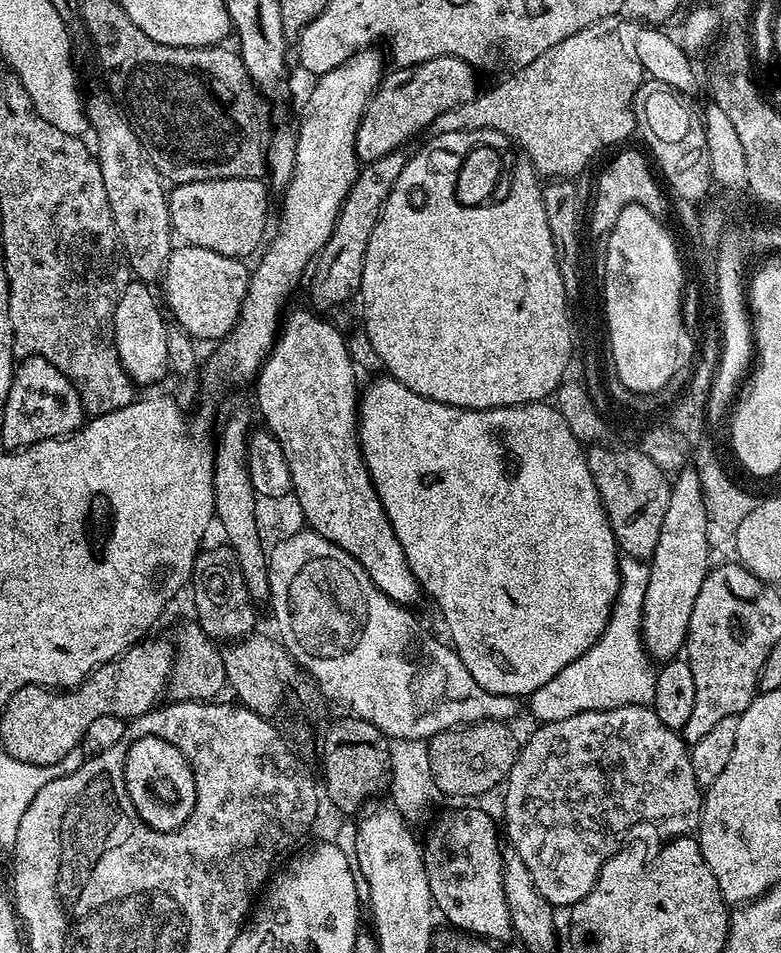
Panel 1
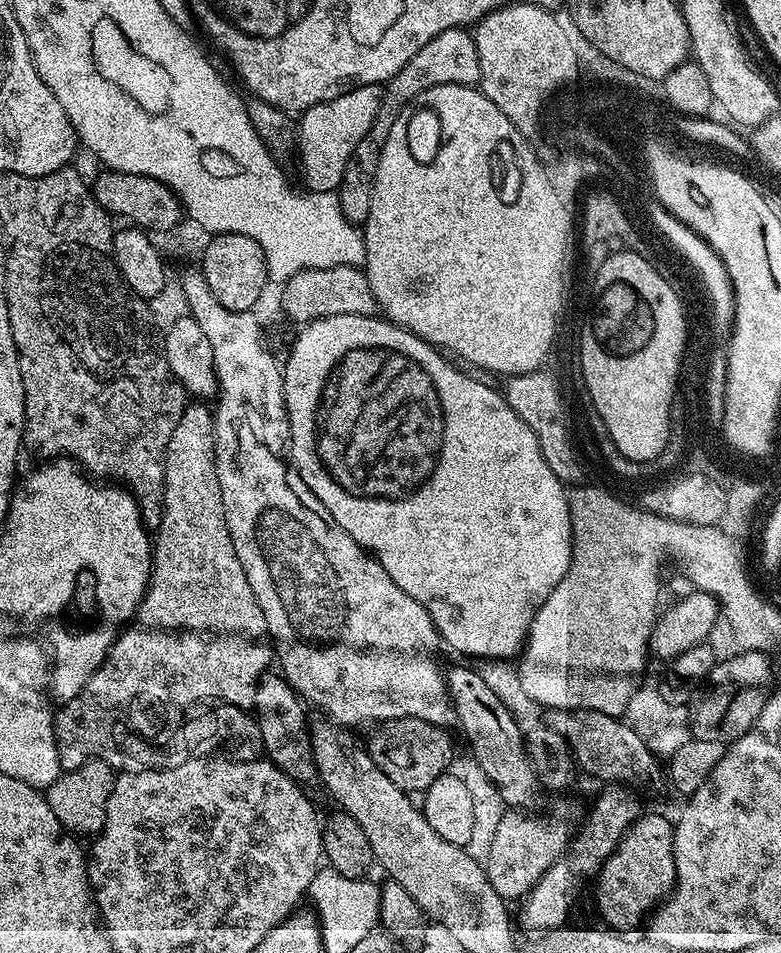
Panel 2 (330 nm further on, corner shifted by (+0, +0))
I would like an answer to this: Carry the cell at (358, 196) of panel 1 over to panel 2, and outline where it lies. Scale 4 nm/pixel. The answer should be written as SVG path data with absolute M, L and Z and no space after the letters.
M447 28L442 30L442 34L438 34L438 38L430 38L430 42L426 42L426 46L422 46L422 50L418 50L418 54L414 54L414 58L410 58L410 62L406 62L406 66L402 66L402 70L398 70L398 74L394 74L394 78L383 85L378 118L374 118L374 126L370 126L366 138L362 142L358 142L358 150L354 150L354 154L350 154L350 162L346 162L346 174L342 174L342 182L338 189L342 214L351 224L355 226L363 225L365 218L370 214L370 202L374 194L374 182L380 161L380 146L386 142L386 138L390 134L390 126L394 126L398 114L402 114L402 110L407 108L412 101L417 100L426 90L430 90L439 84L470 84L476 86L479 83L478 46L476 45L475 35L468 28Z

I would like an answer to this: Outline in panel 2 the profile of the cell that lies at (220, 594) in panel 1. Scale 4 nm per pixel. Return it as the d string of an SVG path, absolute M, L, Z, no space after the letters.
M272 670L264 673L256 695L254 712L257 716L254 716L254 728L262 734L272 756L276 757L276 765L297 784L308 786L311 780L317 779L317 774L316 762L312 757L310 716L304 713L304 708L305 701L288 685L283 675Z

